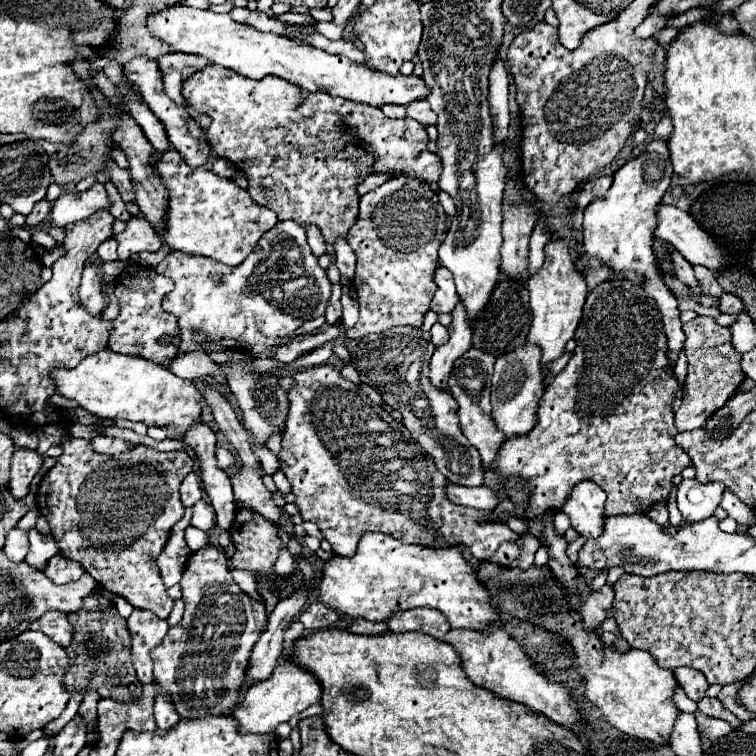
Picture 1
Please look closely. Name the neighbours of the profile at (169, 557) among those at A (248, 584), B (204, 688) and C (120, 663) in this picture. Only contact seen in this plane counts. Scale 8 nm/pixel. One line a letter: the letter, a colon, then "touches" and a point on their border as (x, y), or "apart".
A: apart
B: touches (183, 568)
C: apart

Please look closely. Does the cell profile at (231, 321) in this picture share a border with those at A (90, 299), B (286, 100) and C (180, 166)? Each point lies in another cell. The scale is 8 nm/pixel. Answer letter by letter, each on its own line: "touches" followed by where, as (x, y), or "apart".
A: apart
B: touches (293, 221)
C: touches (219, 260)

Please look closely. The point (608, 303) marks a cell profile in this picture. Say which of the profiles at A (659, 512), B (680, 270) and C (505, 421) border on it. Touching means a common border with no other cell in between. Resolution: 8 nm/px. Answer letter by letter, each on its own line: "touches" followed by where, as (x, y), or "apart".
A: touches (652, 504)
B: apart
C: touches (536, 414)

